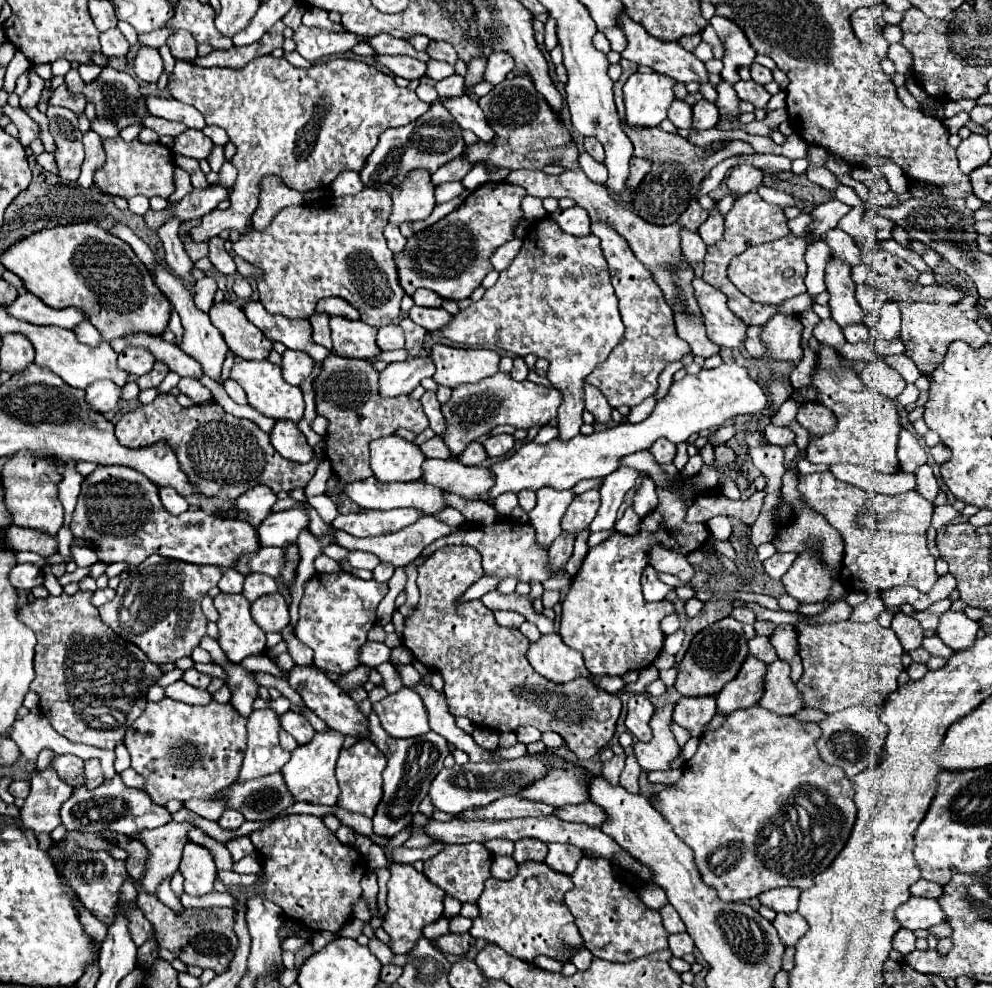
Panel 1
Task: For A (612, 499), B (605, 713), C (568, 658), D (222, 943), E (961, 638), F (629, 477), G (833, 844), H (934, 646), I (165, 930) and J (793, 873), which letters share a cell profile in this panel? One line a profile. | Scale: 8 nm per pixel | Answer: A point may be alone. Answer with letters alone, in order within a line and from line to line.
A F
B
C
D I
E
G J
H

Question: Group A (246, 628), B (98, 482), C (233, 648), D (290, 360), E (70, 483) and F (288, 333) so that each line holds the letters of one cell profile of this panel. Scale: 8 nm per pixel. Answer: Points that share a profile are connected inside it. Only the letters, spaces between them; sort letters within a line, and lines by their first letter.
A C
B
D
E
F

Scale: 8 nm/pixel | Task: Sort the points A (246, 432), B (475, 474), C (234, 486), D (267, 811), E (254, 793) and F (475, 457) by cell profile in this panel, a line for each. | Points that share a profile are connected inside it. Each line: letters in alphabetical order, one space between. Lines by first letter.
A C
B
D E
F

